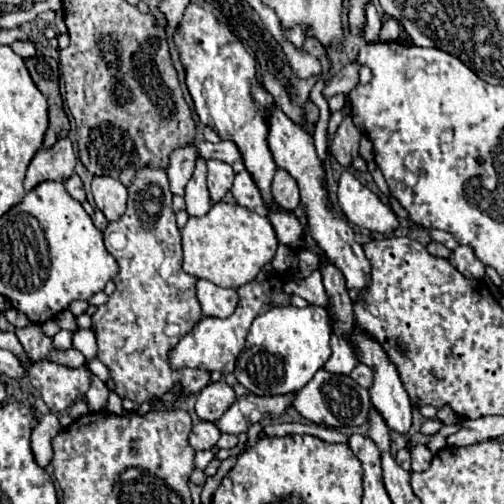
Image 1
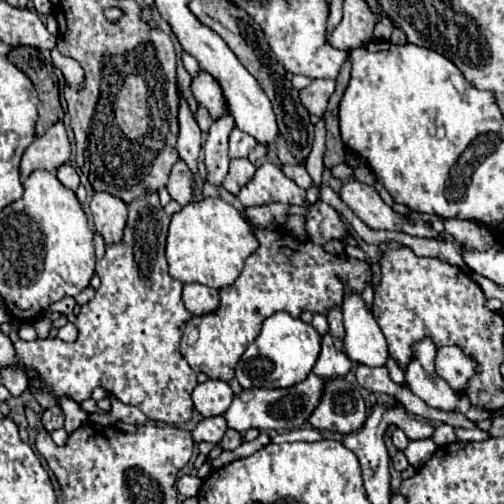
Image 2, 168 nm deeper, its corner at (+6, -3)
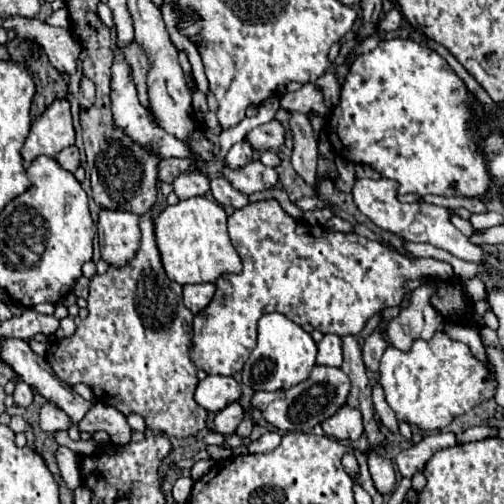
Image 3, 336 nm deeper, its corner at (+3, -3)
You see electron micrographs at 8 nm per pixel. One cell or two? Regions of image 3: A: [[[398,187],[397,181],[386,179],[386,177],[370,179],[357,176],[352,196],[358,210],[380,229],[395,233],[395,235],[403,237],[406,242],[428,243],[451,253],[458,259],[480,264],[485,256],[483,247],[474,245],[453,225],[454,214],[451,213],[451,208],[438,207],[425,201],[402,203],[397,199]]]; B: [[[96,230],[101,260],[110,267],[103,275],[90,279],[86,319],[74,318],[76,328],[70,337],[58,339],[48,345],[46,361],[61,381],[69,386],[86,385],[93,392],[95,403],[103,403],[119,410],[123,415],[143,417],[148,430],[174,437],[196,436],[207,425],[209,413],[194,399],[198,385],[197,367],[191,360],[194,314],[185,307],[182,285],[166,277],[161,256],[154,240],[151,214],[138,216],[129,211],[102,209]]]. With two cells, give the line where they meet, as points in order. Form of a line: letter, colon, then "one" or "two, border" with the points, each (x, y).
A: one
B: two, border (140, 216), (139, 246), (134, 257), (123, 266), (110, 266)

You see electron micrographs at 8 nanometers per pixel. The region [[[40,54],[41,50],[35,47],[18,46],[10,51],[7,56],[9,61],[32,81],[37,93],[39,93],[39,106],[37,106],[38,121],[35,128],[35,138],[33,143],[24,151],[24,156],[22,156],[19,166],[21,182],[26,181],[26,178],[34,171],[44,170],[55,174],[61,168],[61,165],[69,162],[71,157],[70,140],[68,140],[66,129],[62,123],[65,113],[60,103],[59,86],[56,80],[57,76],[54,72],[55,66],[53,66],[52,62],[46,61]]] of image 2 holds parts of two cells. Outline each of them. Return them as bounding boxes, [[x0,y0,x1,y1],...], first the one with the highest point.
[[7,46,65,137],[19,122,71,181]]

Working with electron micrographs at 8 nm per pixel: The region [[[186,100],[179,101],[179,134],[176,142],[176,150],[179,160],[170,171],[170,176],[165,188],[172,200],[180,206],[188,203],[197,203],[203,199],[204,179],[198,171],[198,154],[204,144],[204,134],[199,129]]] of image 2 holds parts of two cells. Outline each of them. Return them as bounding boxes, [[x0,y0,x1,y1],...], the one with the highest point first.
[[176,100,204,203],[165,159,191,206]]

